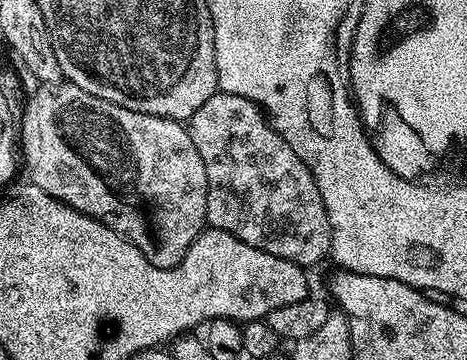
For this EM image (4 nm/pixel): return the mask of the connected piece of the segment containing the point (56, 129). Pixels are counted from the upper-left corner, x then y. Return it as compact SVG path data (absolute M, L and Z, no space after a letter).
M50 81L39 87L42 88L27 101L26 112L20 115L20 155L21 158L22 155L26 158L26 171L30 174L27 175L29 182L44 189L44 193L48 193L53 199L67 203L72 209L99 219L101 223L111 227L116 234L124 236L129 243L141 249L144 257L152 265L160 269L173 269L179 266L192 240L203 230L206 223L208 177L204 173L204 161L200 161L200 153L196 153L196 145L192 145L189 130L179 120L168 119L164 115L145 115L116 105L110 99L92 97L92 93L80 89L75 83Z

